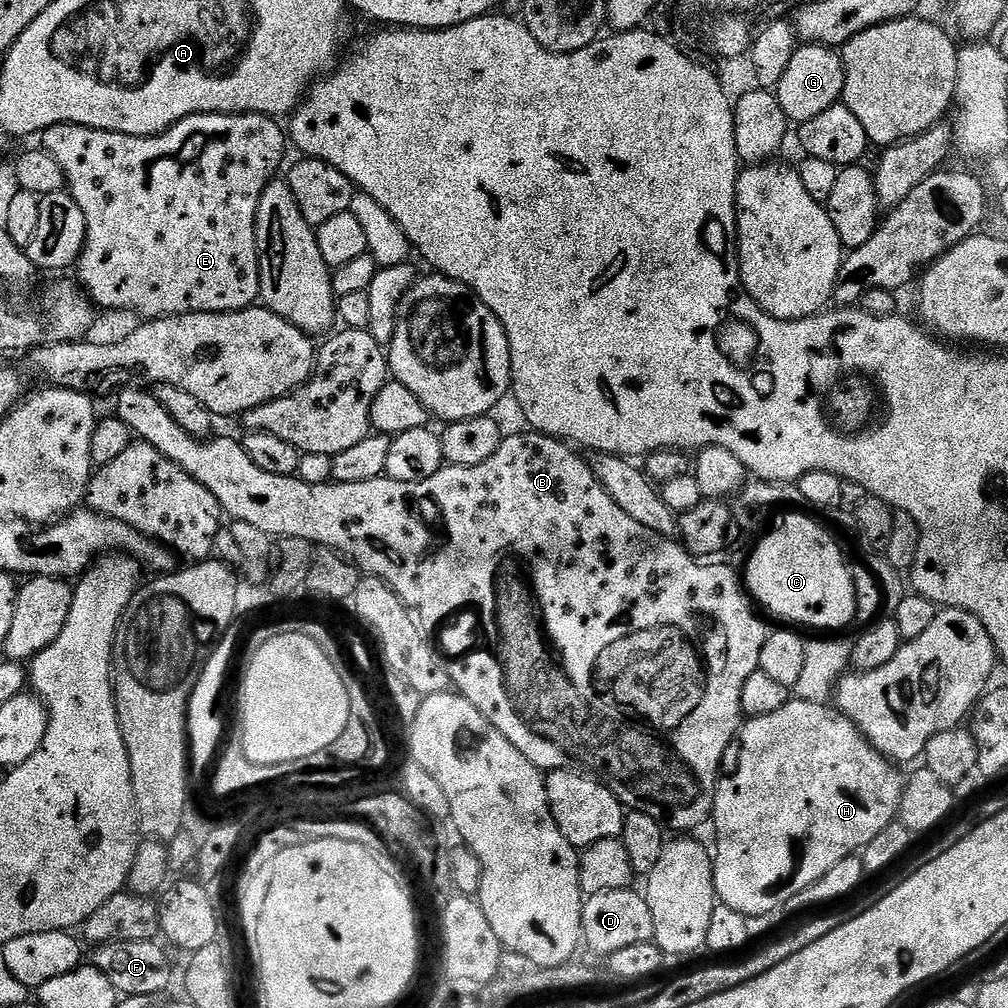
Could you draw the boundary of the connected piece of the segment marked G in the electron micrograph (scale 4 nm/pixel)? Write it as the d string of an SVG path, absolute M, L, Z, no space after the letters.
M800 44L785 72L779 73L780 80L774 87L776 100L788 115L793 125L799 126L818 118L822 110L841 103L844 95L844 58L835 48L821 44Z

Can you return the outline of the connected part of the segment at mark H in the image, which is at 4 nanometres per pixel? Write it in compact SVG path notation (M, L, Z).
M789 699L782 710L774 710L774 714L753 716L743 721L738 733L738 748L740 744L740 761L736 764L732 776L725 775L716 785L716 797L712 799L711 823L716 823L716 852L714 848L714 863L712 877L716 883L716 895L719 903L730 906L730 910L738 910L743 916L759 918L775 908L780 909L783 904L790 902L794 894L802 894L806 886L814 886L834 862L842 862L842 858L859 853L882 830L886 830L897 819L897 812L902 802L903 790L906 781L905 773L893 761L885 758L881 752L872 747L872 743L860 733L858 726L850 722L835 707L828 704L815 705L813 702L804 702L798 699Z

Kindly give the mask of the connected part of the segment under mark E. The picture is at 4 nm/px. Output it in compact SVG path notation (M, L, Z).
M203 112L201 116L188 116L185 120L179 120L172 128L167 128L165 132L160 132L156 136L131 136L130 134L122 134L121 132L107 132L101 128L87 128L81 124L55 124L49 128L45 128L42 133L43 151L49 152L54 158L54 162L58 162L58 166L62 166L64 171L64 182L66 191L69 196L74 198L74 202L78 202L78 210L82 210L82 218L86 218L86 238L84 239L84 251L80 254L80 259L74 265L75 279L83 288L88 299L92 301L97 309L109 308L112 312L133 312L134 315L140 316L145 321L159 320L162 316L181 316L182 314L190 314L191 312L241 312L243 308L251 308L260 300L260 267L258 266L258 250L256 249L256 215L258 214L258 206L260 205L260 196L264 193L266 185L271 184L276 172L280 168L280 163L284 160L284 140L286 144L286 132L279 128L277 121L271 116L257 116L254 112L245 112L243 114L225 114L223 112Z

